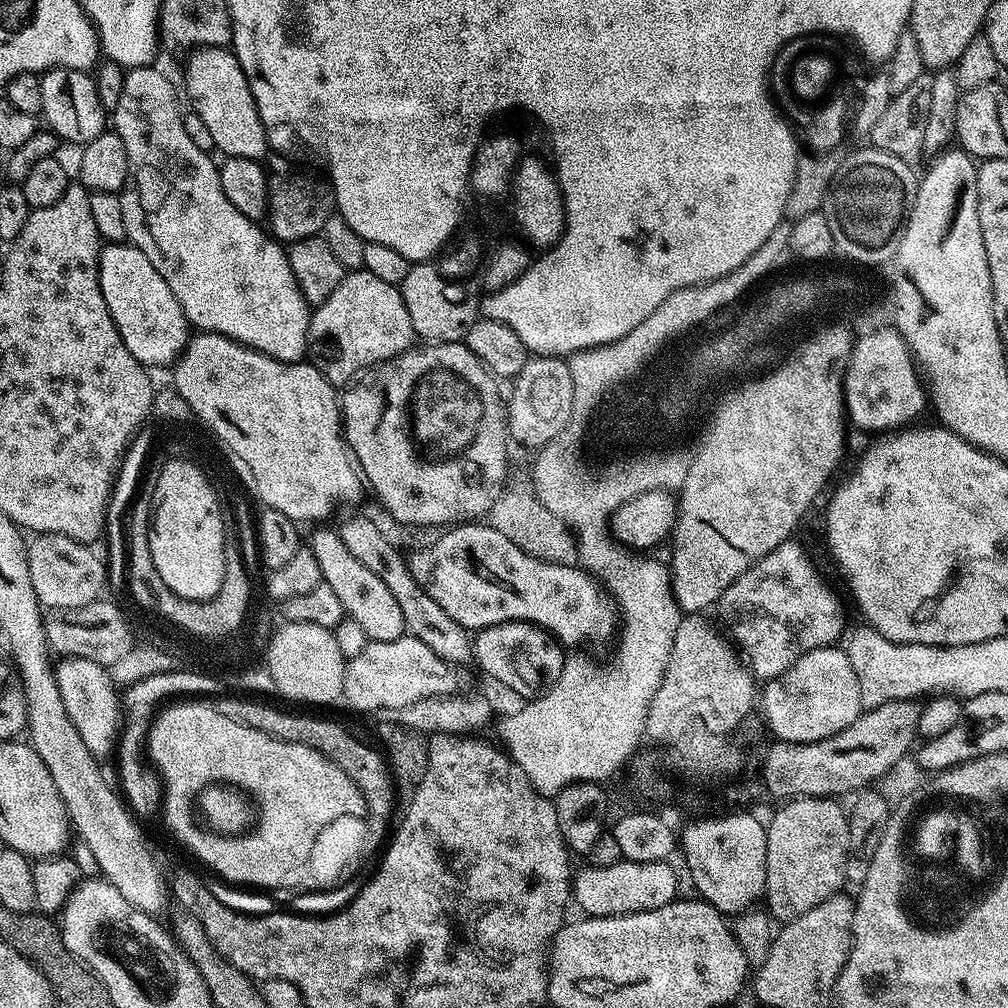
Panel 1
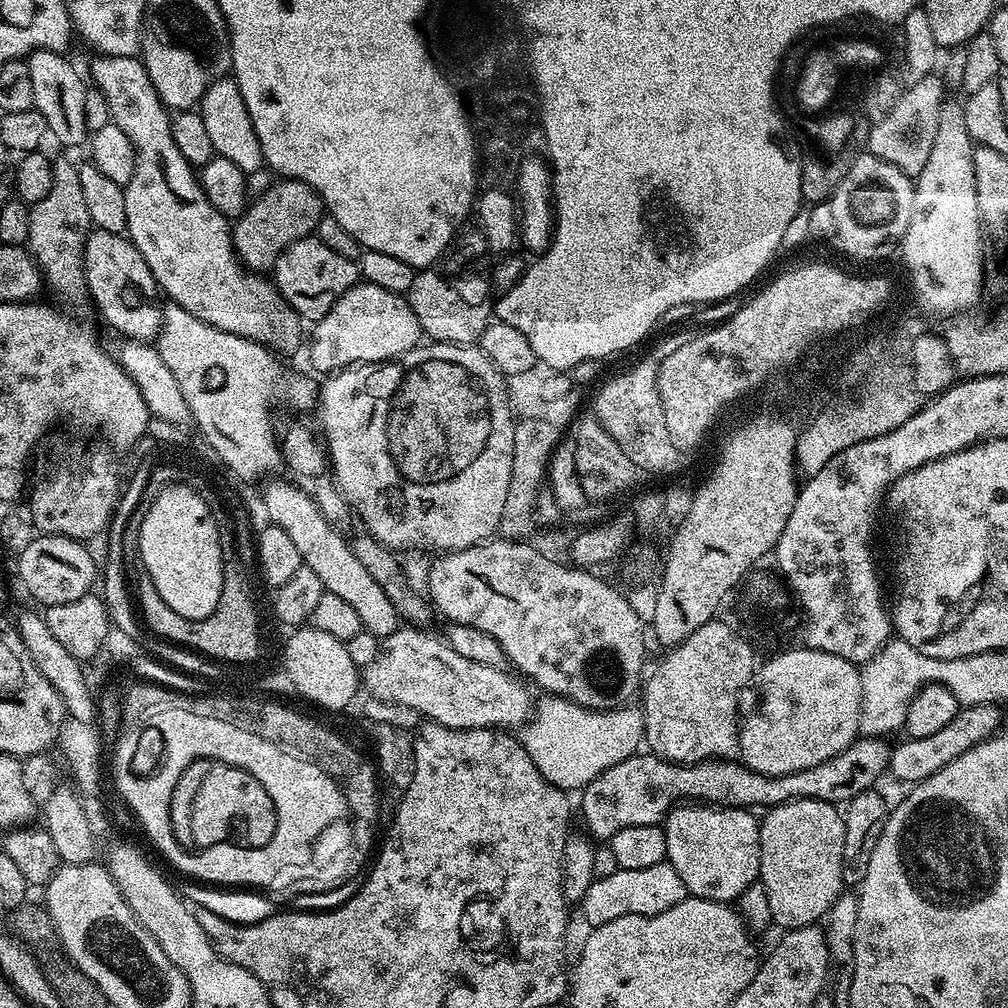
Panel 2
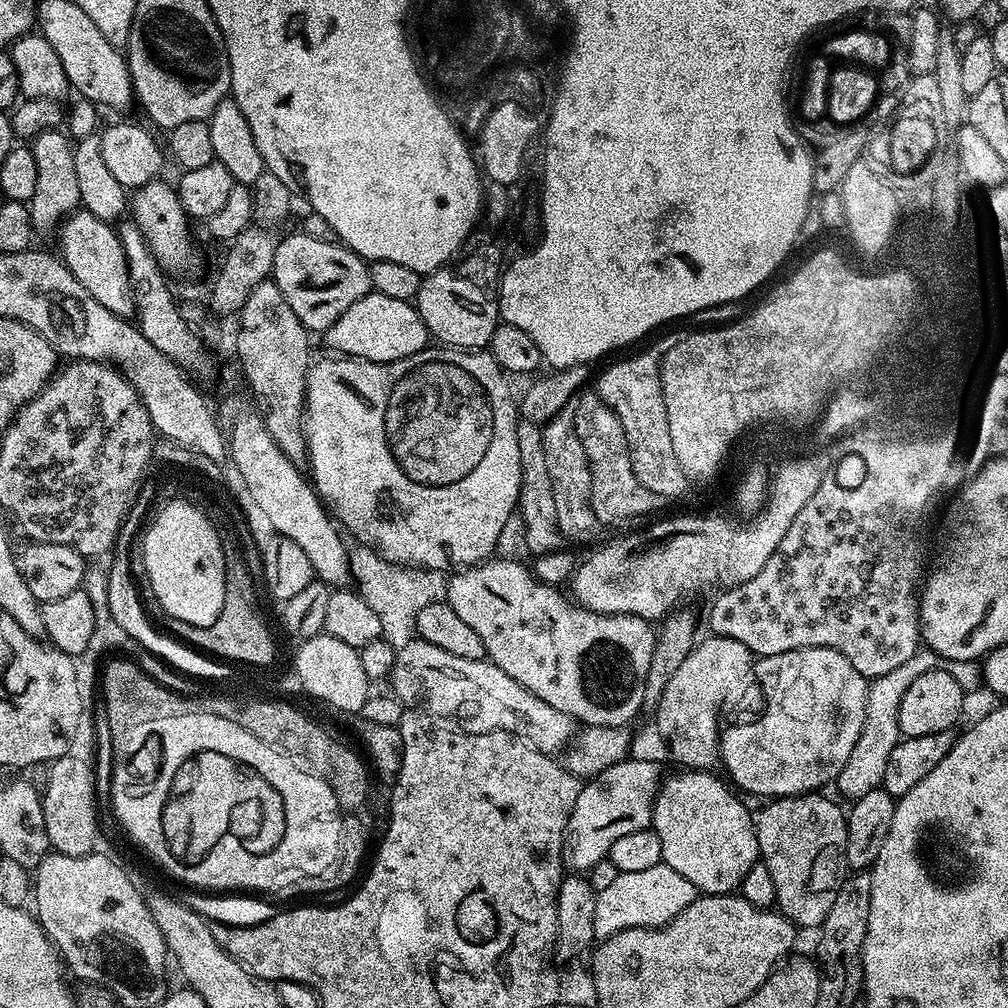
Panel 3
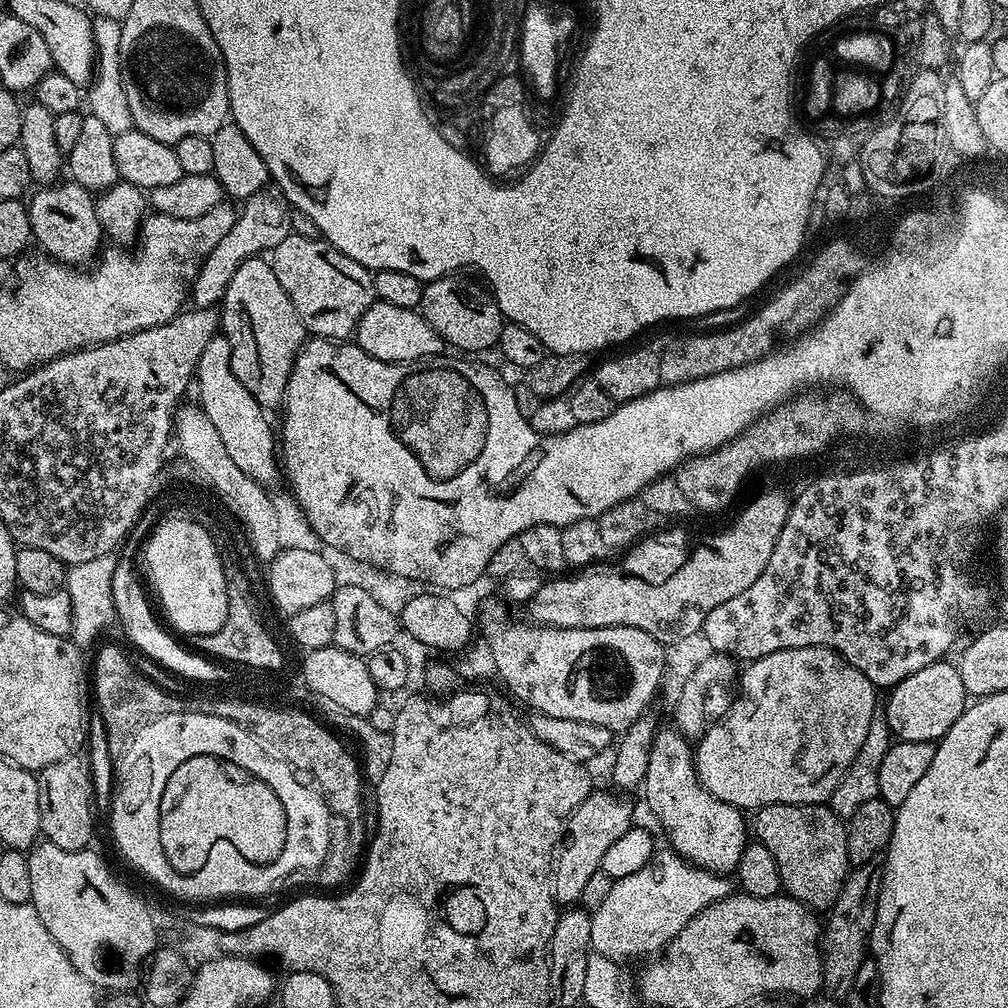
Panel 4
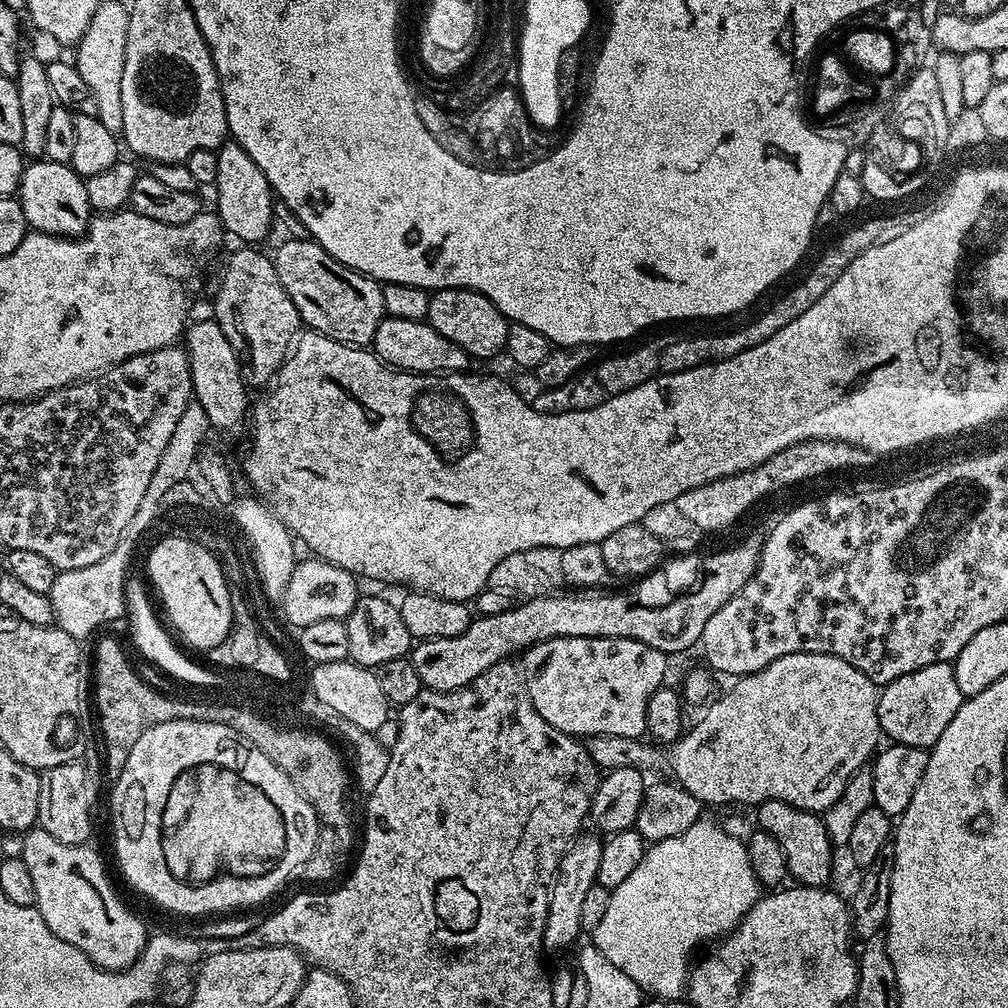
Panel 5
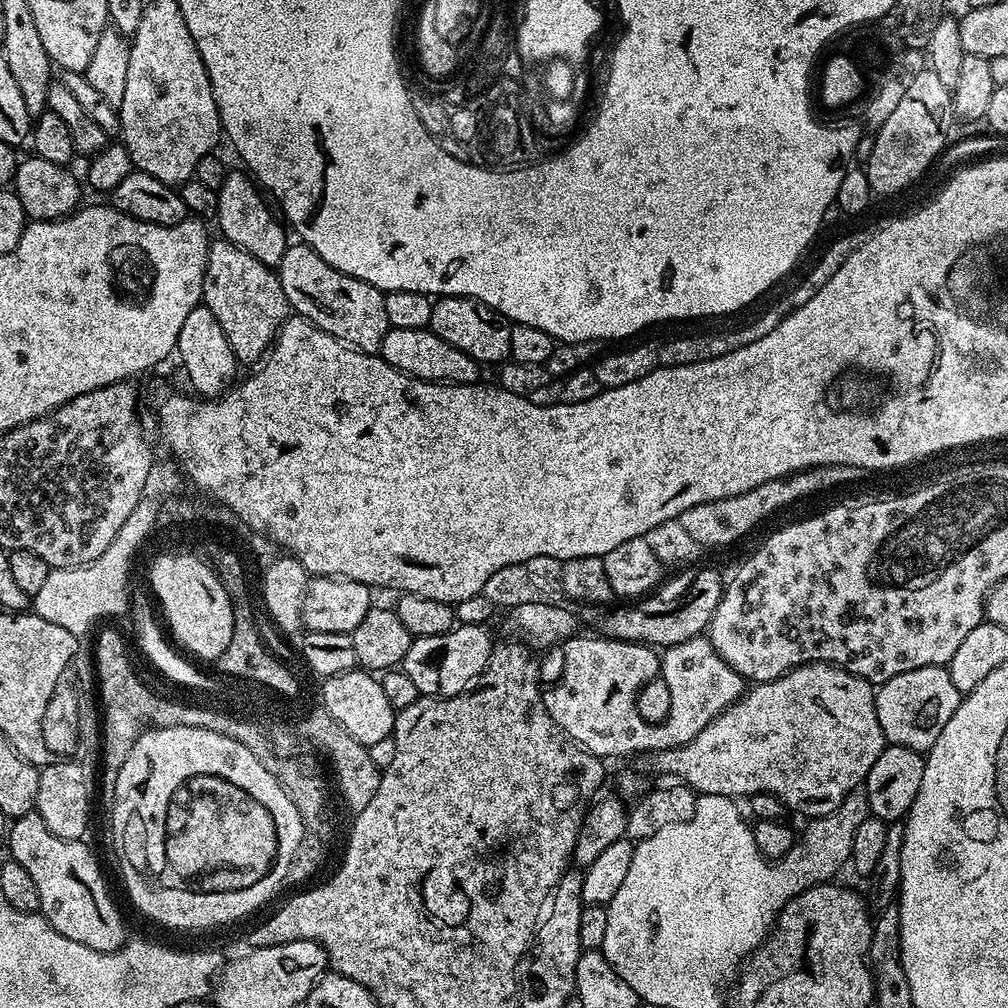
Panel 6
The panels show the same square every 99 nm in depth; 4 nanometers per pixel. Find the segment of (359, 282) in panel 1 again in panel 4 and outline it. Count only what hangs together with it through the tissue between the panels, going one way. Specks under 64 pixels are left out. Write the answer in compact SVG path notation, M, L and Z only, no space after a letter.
M374 302L360 316L356 324L354 343L366 354L391 364L407 364L420 362L425 358L436 358L443 353L440 351L445 351L446 348L444 339L428 325L428 321L417 309L379 302Z

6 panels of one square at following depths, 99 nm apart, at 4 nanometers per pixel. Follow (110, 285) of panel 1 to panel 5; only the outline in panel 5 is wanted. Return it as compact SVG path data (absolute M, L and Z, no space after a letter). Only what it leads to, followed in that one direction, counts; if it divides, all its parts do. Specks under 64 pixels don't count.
M47 158L33 159L25 167L18 193L22 214L26 214L29 229L51 236L83 236L94 215L84 181L85 177L78 175L71 164L59 164Z

